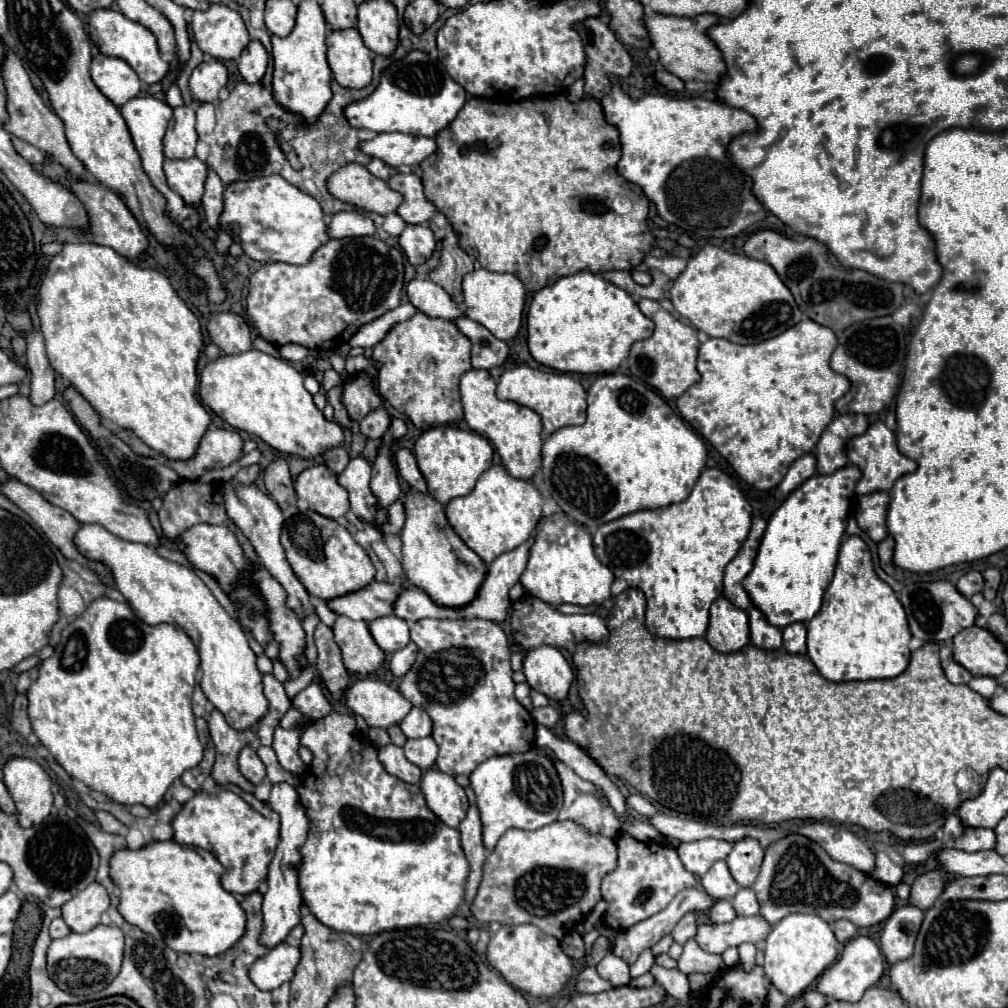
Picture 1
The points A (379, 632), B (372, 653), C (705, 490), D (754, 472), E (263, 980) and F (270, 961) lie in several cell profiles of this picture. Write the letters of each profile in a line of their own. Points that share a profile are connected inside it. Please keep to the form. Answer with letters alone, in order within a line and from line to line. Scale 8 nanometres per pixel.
A
B
C
D
E F

